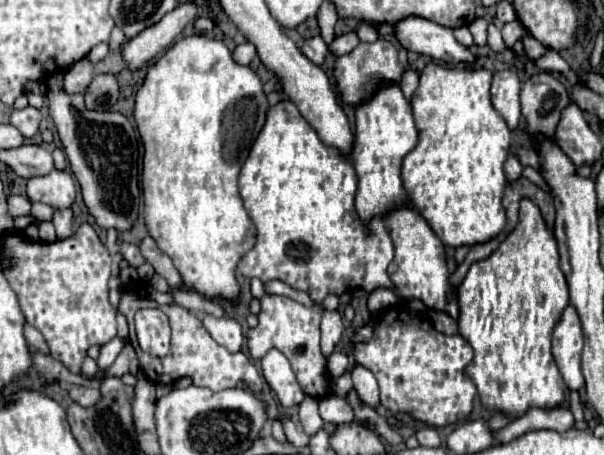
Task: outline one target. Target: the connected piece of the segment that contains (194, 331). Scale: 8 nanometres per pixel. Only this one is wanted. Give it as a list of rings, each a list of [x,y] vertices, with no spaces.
[[[164,305],[164,311],[170,319],[170,329],[172,329],[172,347],[170,355],[160,359],[160,381],[162,383],[174,383],[178,377],[192,377],[194,385],[198,387],[208,387],[212,391],[222,391],[222,389],[232,389],[238,387],[240,383],[247,383],[248,389],[253,393],[261,392],[264,380],[258,368],[251,362],[249,357],[242,353],[228,353],[222,345],[218,345],[206,327],[184,307],[180,305]]]

